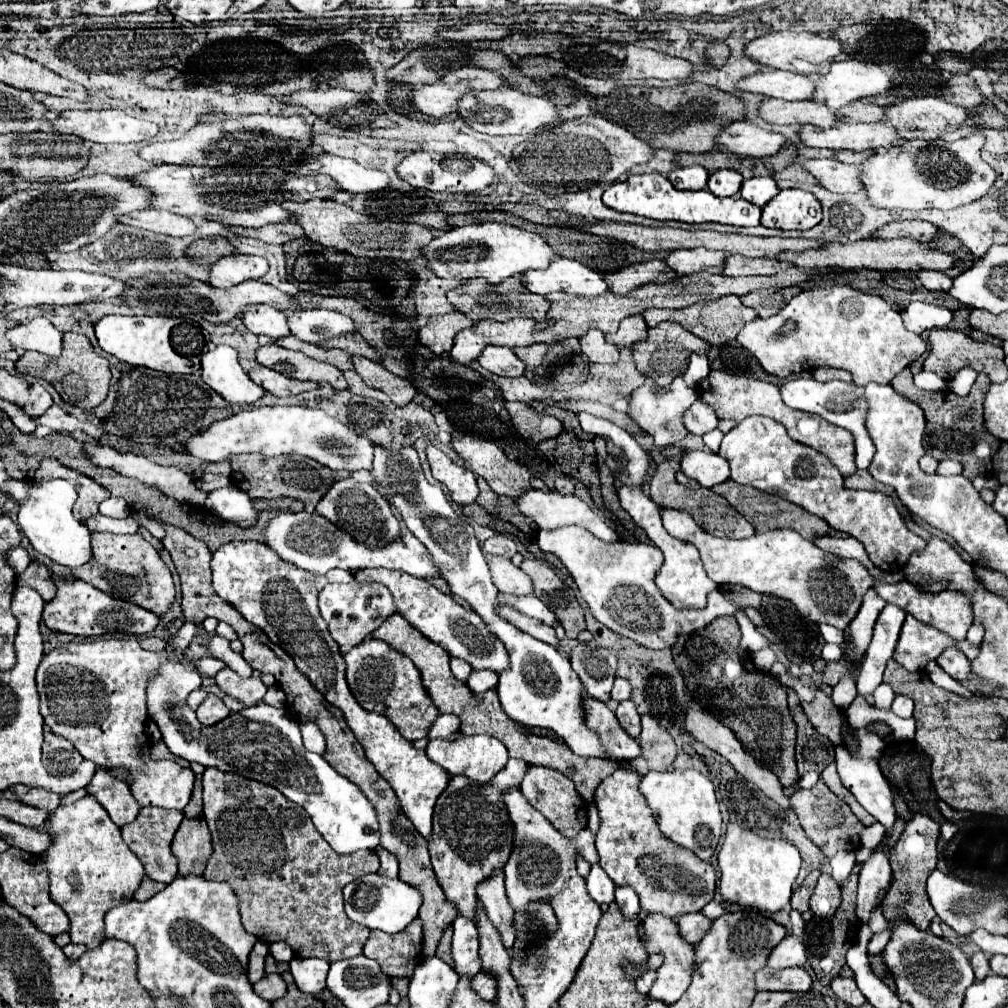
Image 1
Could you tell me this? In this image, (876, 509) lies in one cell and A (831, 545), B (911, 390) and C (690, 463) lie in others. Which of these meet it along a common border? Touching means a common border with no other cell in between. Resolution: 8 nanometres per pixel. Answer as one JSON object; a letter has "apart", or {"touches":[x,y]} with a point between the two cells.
{"A":{"touches":[866,553]},"B":"apart","C":{"touches":[726,461]}}

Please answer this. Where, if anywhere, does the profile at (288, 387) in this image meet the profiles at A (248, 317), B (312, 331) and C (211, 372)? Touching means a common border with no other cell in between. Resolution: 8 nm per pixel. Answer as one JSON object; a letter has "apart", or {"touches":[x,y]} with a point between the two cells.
{"A":"apart","B":"apart","C":{"touches":[256,383]}}

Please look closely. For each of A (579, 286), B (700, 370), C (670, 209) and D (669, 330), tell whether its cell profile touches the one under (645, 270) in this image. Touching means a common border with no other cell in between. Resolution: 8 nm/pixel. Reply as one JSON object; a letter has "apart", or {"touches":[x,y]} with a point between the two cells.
{"A":{"touches":[605,282]},"B":"apart","C":"apart","D":"apart"}

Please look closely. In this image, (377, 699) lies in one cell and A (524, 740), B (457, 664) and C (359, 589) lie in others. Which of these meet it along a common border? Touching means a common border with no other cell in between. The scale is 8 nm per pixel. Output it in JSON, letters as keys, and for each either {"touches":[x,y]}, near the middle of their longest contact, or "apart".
{"A":{"touches":[414,665]},"B":"apart","C":{"touches":[360,642]}}

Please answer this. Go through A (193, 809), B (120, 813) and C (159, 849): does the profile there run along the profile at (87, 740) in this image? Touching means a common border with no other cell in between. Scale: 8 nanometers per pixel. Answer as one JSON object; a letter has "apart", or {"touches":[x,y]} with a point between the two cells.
{"A":{"touches":[190,794]},"B":{"touches":[134,796]},"C":{"touches":[162,807]}}

